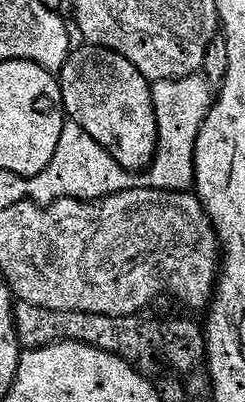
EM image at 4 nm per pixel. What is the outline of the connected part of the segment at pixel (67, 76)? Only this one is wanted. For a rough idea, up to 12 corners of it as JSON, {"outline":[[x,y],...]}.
{"outline":[[104,46],[59,71],[68,121],[122,169],[159,150],[151,83]]}

